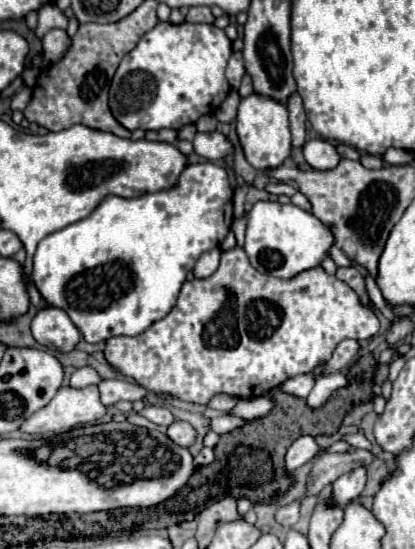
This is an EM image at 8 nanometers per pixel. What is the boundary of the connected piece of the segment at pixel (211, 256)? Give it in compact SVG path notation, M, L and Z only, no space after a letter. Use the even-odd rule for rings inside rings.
M219 249L205 251L205 253L199 257L199 261L195 263L193 275L199 277L199 279L213 275L213 273L217 271L217 267L219 267L219 257L221 257L221 251L219 251Z

